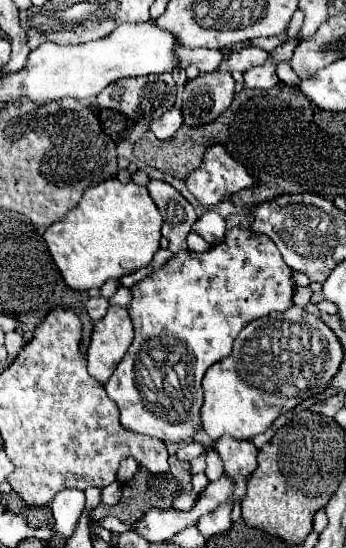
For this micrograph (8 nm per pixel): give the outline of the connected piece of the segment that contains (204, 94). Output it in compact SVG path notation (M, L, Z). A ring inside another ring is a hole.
M200 72L194 80L188 80L184 92L182 92L182 114L184 114L184 124L188 126L202 126L206 122L212 122L218 118L232 102L234 98L234 78L230 72Z

